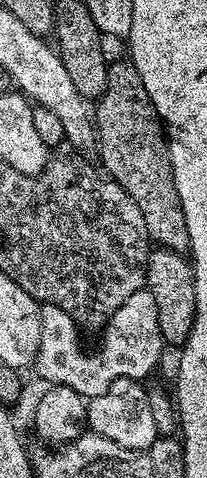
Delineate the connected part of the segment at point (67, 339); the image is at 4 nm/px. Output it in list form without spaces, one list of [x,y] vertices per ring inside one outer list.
[[[147,290],[130,294],[122,306],[102,329],[104,345],[96,352],[86,354],[82,348],[79,327],[64,310],[53,304],[43,305],[40,313],[42,338],[34,365],[35,372],[49,385],[71,387],[82,397],[91,398],[102,394],[118,378],[143,381],[156,368],[160,355],[166,351],[162,330],[158,330],[158,309]]]

